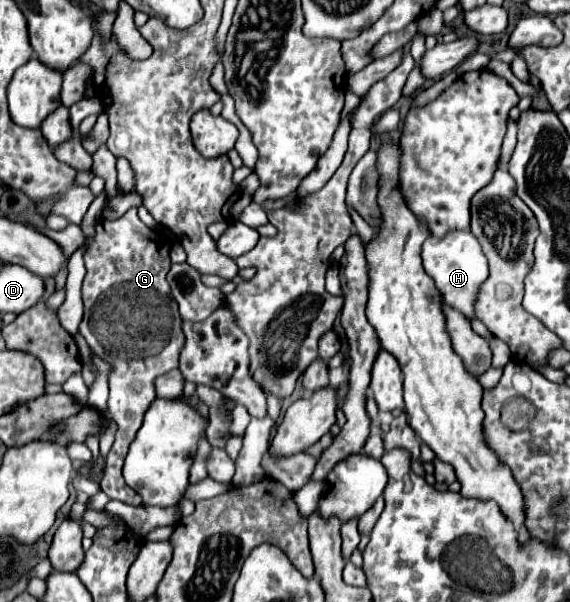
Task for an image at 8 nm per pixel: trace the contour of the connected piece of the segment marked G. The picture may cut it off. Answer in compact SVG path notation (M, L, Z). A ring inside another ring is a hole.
M131 207L119 219L99 221L85 251L85 315L79 333L101 359L113 365L109 375L107 413L117 423L115 443L107 457L101 491L135 507L143 505L141 495L125 483L121 467L135 433L143 423L143 415L155 399L155 377L165 375L179 365L179 349L183 347L181 317L165 279L171 267L169 247L171 245L165 237L141 223L137 207Z

